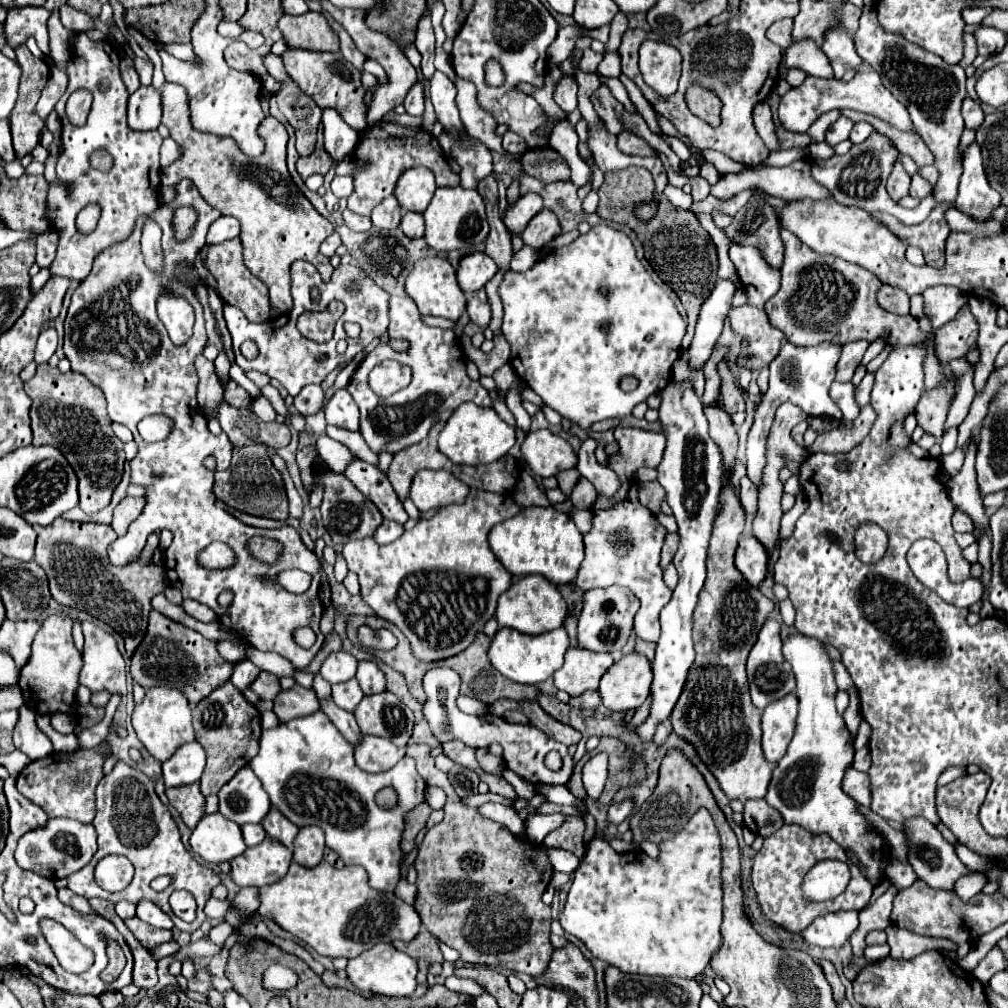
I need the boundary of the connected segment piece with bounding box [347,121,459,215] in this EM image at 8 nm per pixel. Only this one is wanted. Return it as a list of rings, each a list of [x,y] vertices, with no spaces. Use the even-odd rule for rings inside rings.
[[[377,123],[369,129],[367,135],[363,135],[363,139],[357,145],[357,159],[365,159],[371,163],[371,167],[365,173],[359,173],[355,177],[355,189],[349,197],[349,209],[355,211],[357,215],[369,215],[385,197],[389,197],[395,189],[395,183],[399,179],[399,175],[411,167],[427,167],[435,173],[435,181],[437,187],[457,187],[459,185],[459,175],[453,173],[447,165],[445,153],[441,157],[441,145],[439,141],[423,131],[423,129],[407,129],[395,123]]]

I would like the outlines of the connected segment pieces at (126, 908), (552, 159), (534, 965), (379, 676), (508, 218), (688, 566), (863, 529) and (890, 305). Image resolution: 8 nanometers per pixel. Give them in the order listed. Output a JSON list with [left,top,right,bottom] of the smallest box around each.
[[115,901,135,921],[521,147,569,183],[407,745,553,977],[357,661,385,695],[505,193,543,233],[637,381,723,739],[855,523,887,563],[877,285,909,315]]

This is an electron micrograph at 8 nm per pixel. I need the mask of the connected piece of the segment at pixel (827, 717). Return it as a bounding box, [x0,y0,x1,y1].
[765,635,891,887]

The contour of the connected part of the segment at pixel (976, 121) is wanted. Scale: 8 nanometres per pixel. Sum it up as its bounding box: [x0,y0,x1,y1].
[963,97,985,129]

